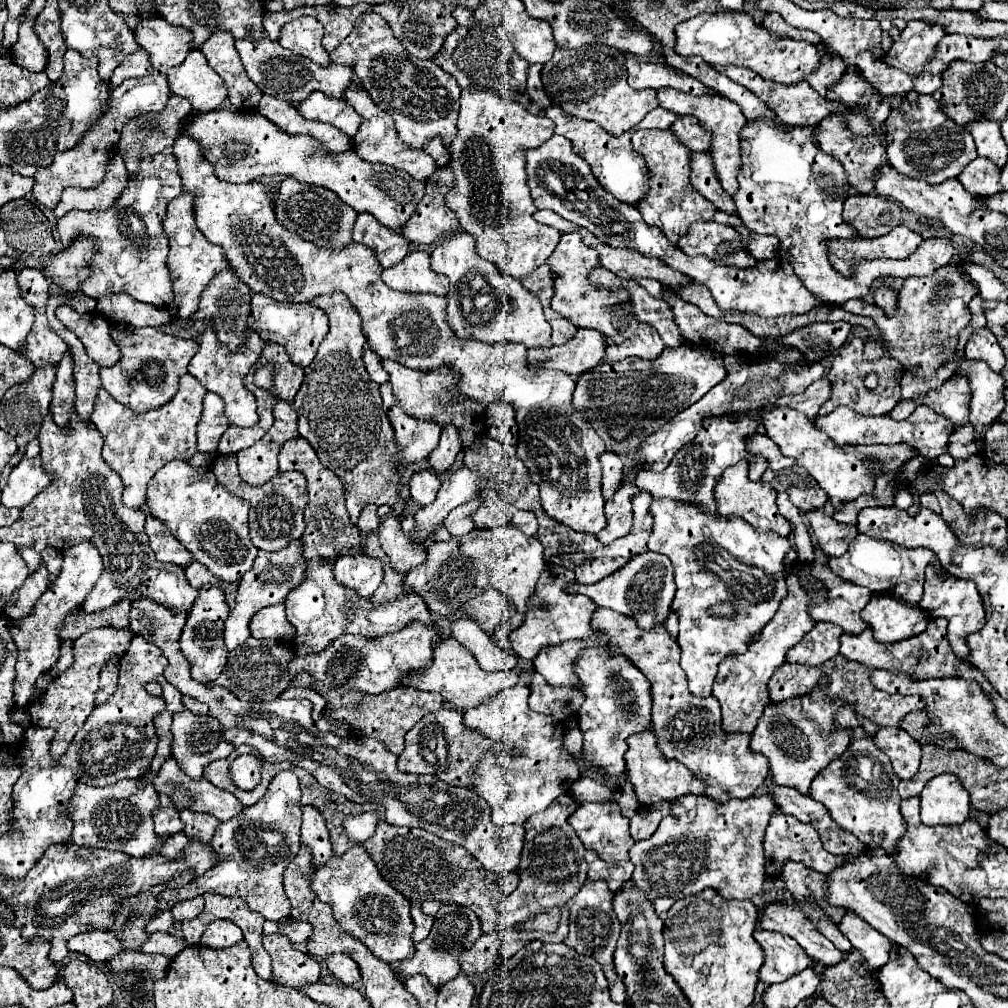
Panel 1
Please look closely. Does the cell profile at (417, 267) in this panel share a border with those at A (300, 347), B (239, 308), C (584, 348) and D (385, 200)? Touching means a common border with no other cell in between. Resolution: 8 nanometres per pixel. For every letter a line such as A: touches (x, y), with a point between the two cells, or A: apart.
A: apart
B: apart
C: apart
D: apart

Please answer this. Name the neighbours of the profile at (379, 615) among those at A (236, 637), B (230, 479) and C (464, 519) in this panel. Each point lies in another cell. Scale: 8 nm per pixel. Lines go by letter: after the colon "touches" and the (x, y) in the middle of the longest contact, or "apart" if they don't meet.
A: touches (303, 572)
B: touches (307, 496)
C: apart

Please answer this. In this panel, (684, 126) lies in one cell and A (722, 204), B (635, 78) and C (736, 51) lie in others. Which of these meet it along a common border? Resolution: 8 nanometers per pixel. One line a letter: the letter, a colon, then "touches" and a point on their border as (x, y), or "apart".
A: touches (698, 151)
B: apart
C: apart

